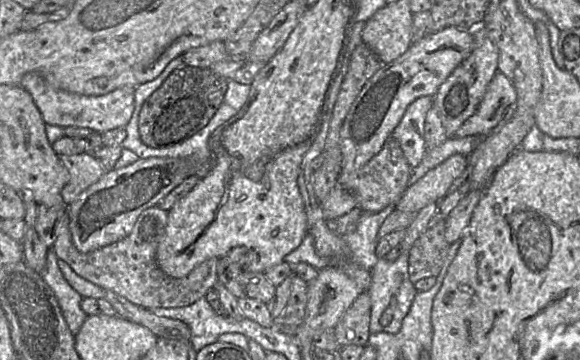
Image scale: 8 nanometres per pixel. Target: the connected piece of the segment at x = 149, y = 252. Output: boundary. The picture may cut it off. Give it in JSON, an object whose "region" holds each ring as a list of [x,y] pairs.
{"region":[[[158,207],[148,208],[140,214],[128,236],[94,251],[83,253],[73,244],[68,217],[62,211],[55,226],[55,242],[49,249],[84,279],[112,290],[135,305],[146,309],[184,307],[204,297],[215,287],[218,282],[219,258],[206,260],[182,278],[173,278],[165,274],[157,263],[156,254],[158,245],[164,238],[167,223],[168,211]]]}

